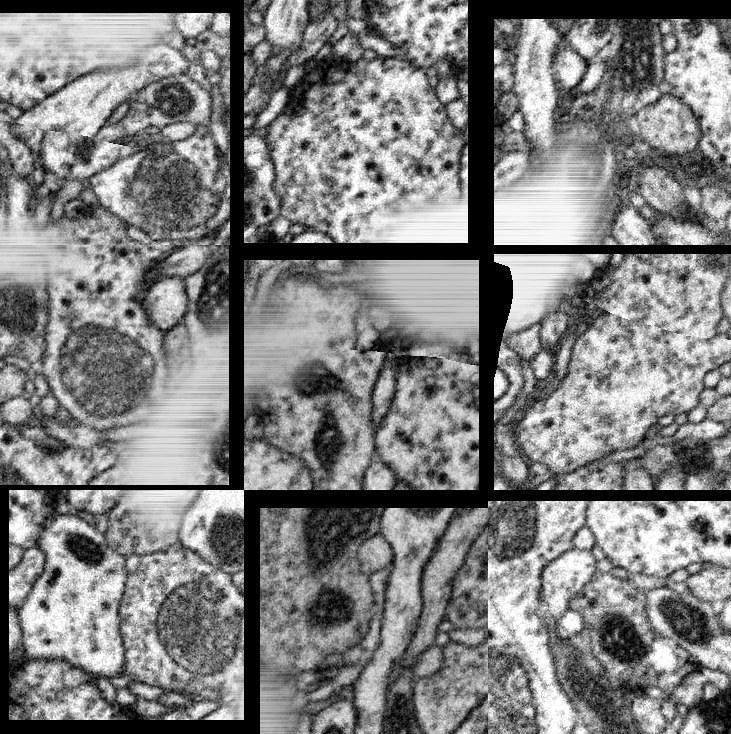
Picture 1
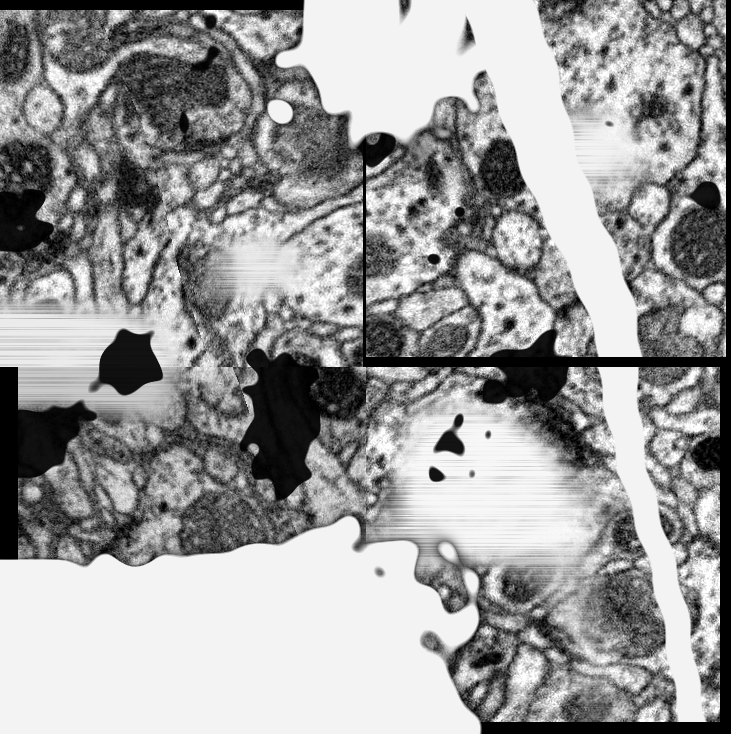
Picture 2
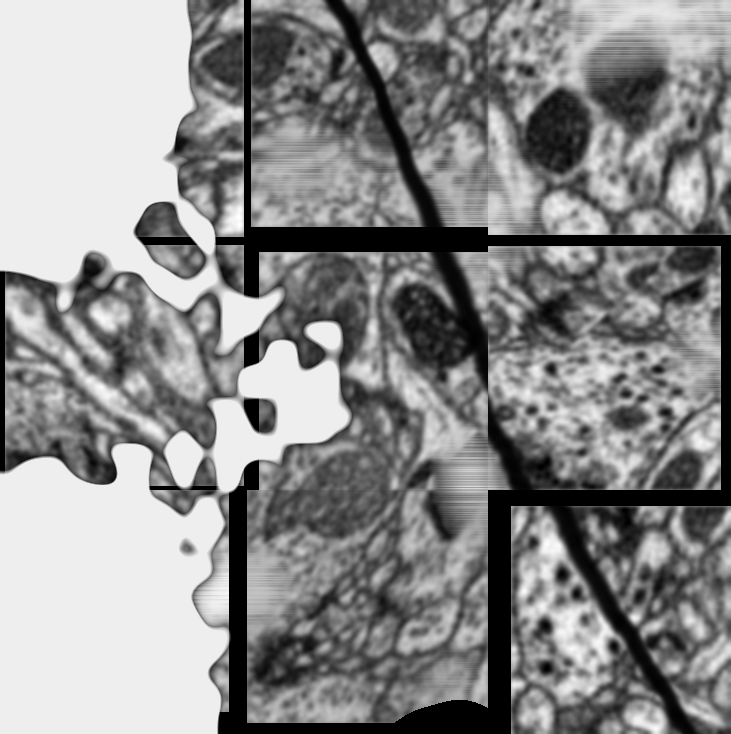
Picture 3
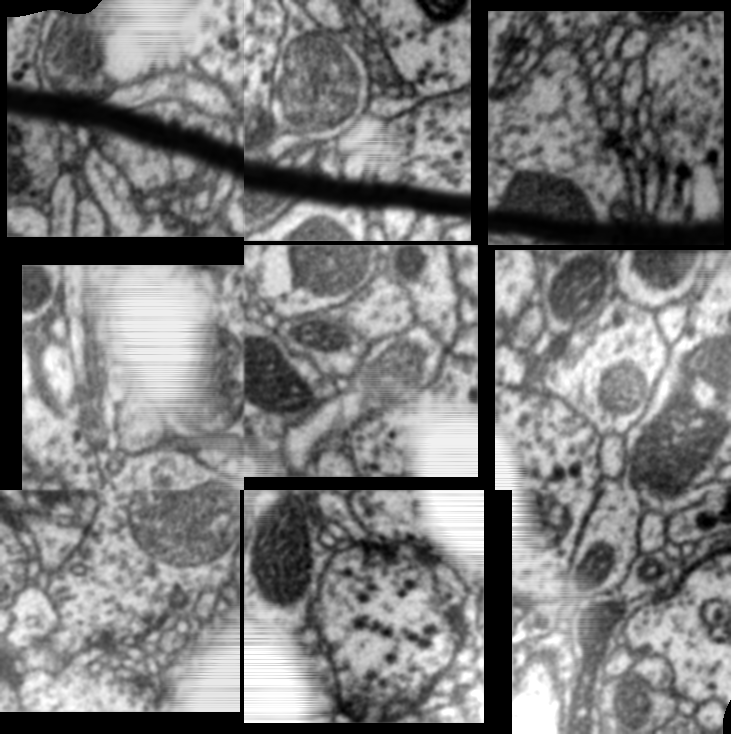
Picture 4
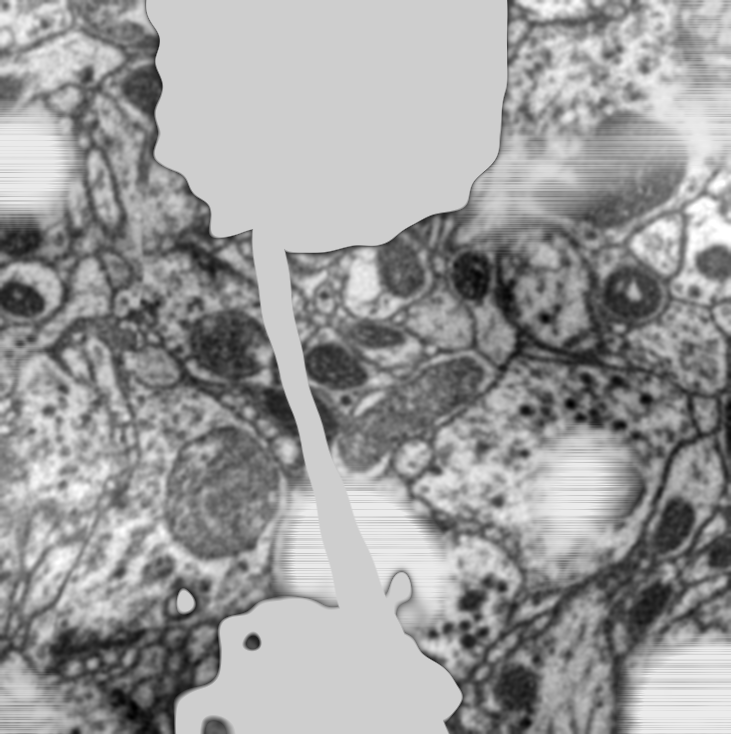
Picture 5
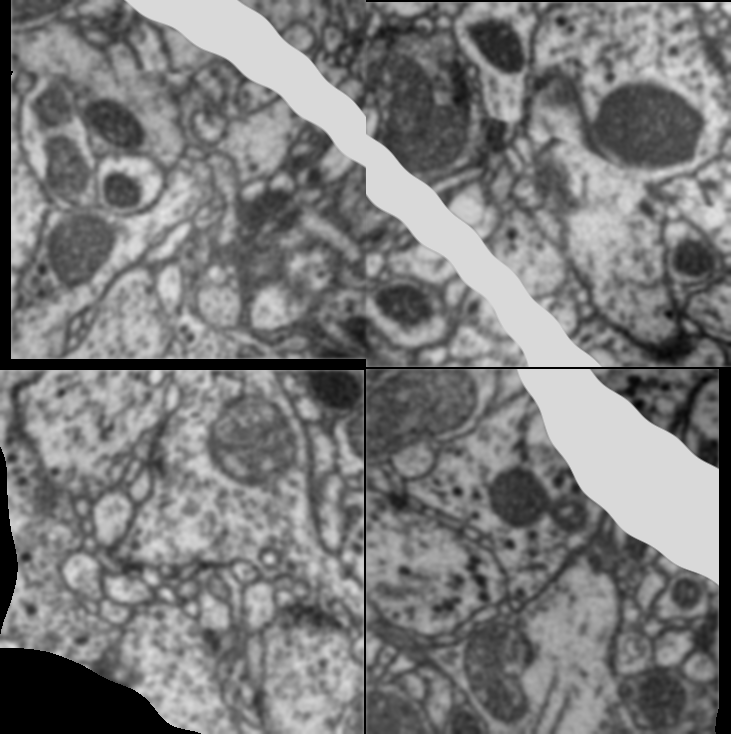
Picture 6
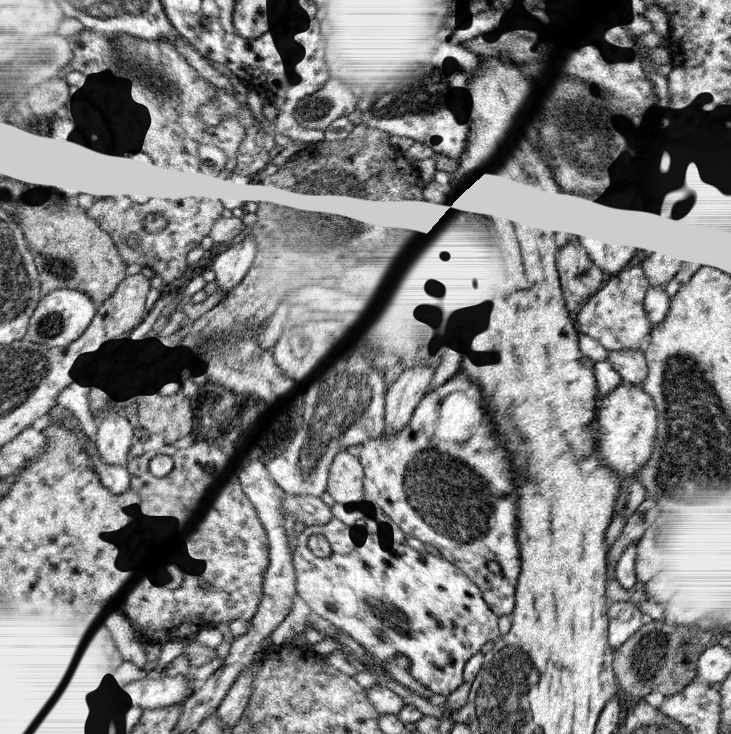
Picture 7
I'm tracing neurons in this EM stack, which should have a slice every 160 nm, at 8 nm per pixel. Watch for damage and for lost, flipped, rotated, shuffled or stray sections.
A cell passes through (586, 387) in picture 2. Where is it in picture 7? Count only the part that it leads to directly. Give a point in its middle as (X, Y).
(617, 316)

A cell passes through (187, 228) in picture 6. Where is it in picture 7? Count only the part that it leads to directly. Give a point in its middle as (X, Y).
(76, 396)

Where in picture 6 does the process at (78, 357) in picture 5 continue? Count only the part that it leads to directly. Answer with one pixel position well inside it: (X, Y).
(169, 283)

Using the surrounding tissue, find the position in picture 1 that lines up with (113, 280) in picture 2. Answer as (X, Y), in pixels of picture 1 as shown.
(402, 723)

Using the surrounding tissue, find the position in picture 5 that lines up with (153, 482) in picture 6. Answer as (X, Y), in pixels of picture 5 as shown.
(109, 541)

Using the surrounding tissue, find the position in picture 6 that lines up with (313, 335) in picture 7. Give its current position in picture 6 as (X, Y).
(375, 295)

